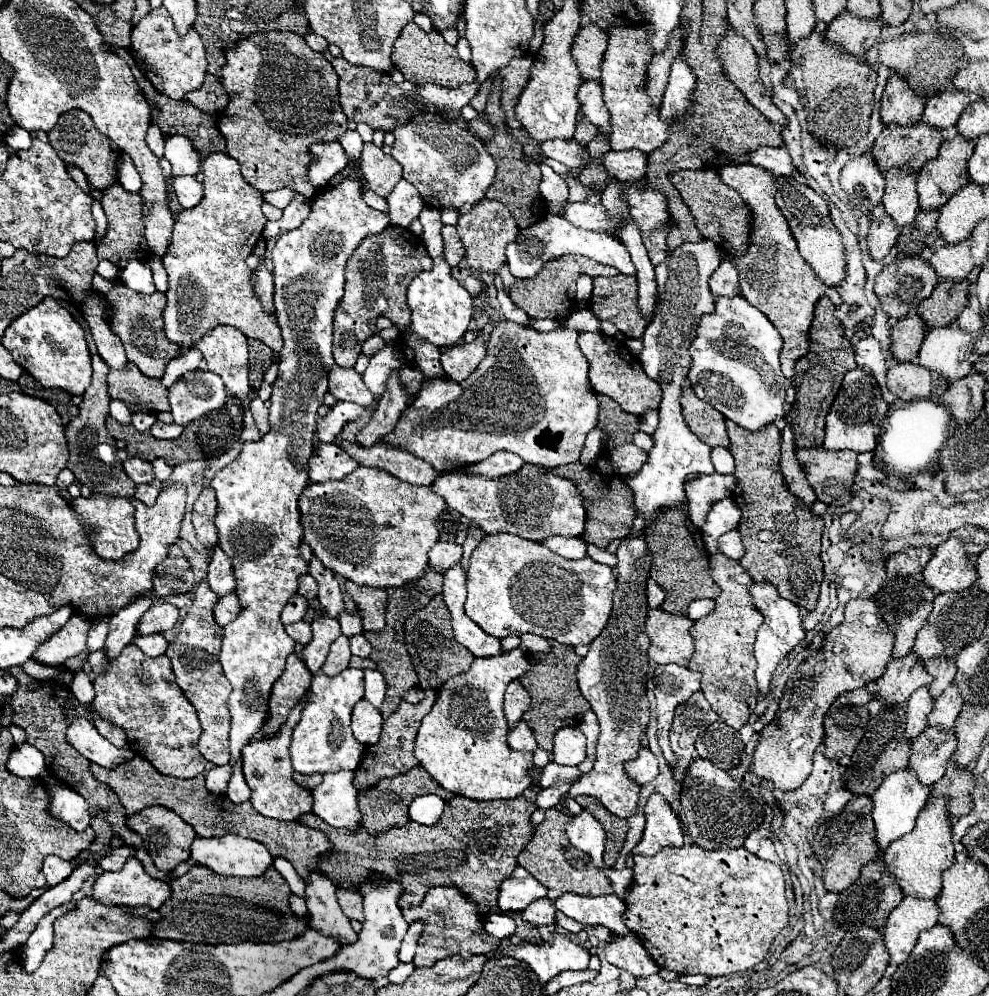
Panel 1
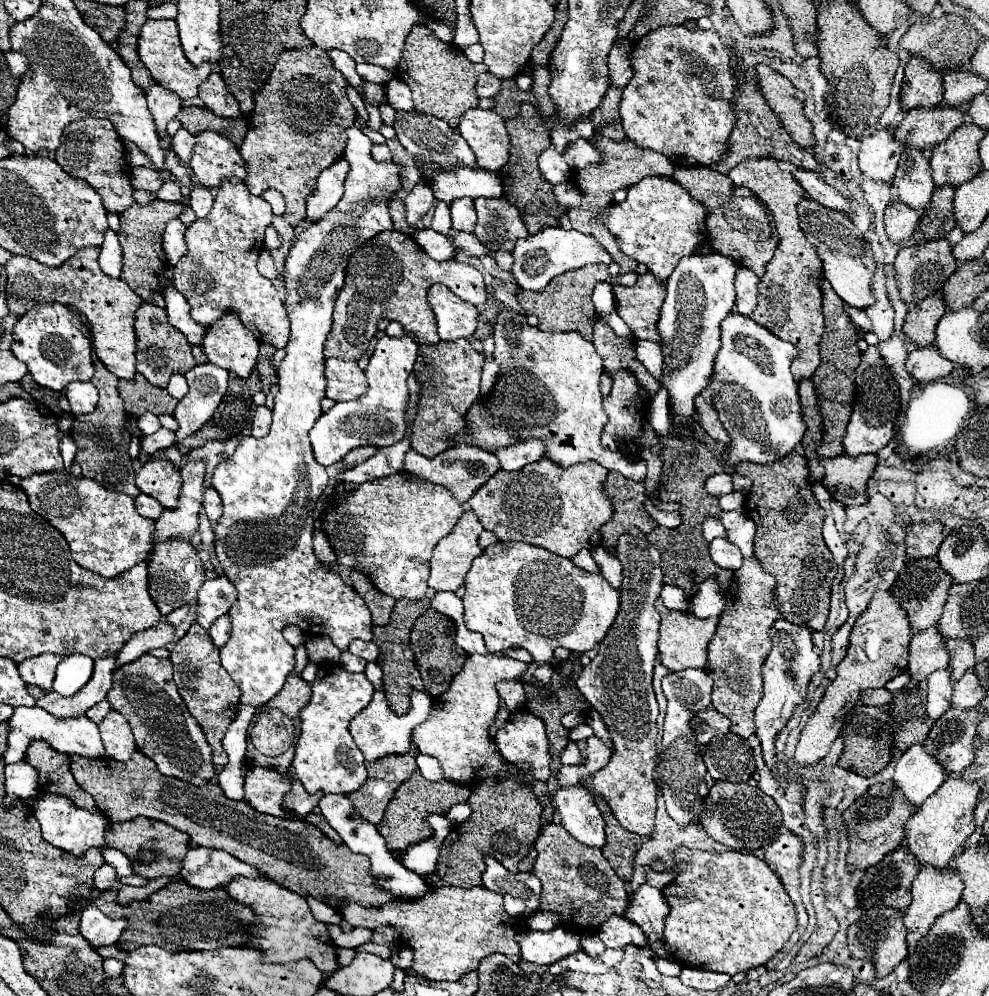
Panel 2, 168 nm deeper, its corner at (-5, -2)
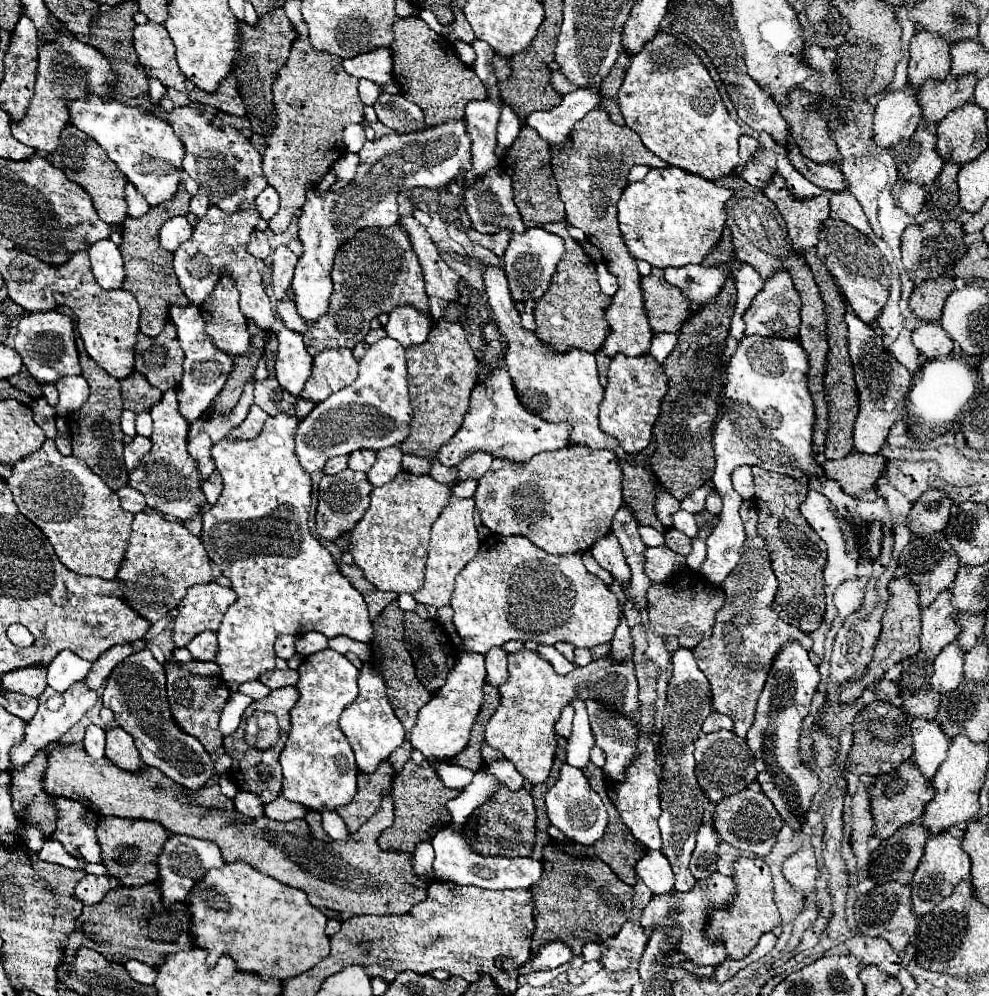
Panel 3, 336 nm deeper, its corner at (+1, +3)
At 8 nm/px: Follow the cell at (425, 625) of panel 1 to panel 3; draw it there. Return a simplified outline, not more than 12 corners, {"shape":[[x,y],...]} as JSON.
{"shape":[[404,615],[418,681],[436,693],[456,663],[438,621]]}

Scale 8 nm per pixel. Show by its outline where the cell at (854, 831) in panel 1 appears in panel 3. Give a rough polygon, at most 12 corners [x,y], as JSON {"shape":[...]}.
{"shape":[[914,761],[870,787],[876,837],[922,815],[934,785]]}

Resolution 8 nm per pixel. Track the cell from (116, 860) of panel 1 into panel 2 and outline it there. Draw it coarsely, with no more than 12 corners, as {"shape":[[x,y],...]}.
{"shape":[[102,864],[94,874],[94,886],[100,892],[116,882],[116,870]]}

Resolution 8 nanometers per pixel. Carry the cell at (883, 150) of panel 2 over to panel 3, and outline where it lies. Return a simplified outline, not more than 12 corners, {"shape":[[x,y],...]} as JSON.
{"shape":[[916,89],[888,91],[874,113],[874,141],[894,147],[922,121]]}

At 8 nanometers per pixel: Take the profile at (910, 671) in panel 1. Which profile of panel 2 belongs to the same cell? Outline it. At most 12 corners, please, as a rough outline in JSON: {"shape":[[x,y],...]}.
{"shape":[[936,626],[912,636],[908,674],[916,682],[948,666]]}

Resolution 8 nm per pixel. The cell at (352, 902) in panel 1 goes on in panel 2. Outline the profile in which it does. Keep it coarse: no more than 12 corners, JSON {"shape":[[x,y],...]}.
{"shape":[[430,888],[420,900],[348,904],[350,926],[393,925],[412,970],[458,980],[488,954],[520,960],[526,928],[502,896]]}

